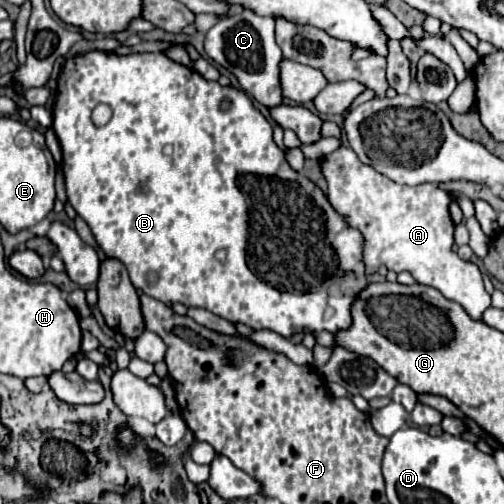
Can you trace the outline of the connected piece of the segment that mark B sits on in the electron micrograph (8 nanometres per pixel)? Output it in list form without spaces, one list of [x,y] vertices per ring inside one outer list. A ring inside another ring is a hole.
[[[88,51],[76,57],[68,57],[66,63],[62,65],[52,117],[54,117],[52,129],[62,147],[62,171],[64,171],[68,201],[76,209],[76,213],[88,223],[104,255],[114,257],[126,265],[130,273],[130,281],[136,289],[168,305],[178,301],[184,303],[186,307],[202,307],[212,311],[214,315],[224,317],[230,323],[240,321],[258,331],[270,329],[280,333],[282,337],[290,337],[300,331],[312,333],[322,329],[334,333],[340,329],[348,329],[352,325],[350,307],[358,297],[360,289],[364,289],[368,283],[364,263],[362,263],[362,243],[364,243],[362,235],[356,229],[352,229],[334,211],[326,195],[312,181],[308,181],[288,165],[284,151],[272,139],[270,121],[252,105],[250,97],[244,91],[234,87],[222,87],[218,81],[208,81],[194,69],[174,63],[172,59],[166,57],[166,53],[118,55],[108,51]],[[224,99],[230,101],[228,109],[220,107]],[[98,103],[110,105],[114,113],[104,127],[96,127],[90,119],[90,113]],[[220,247],[228,249],[224,261],[214,257],[214,251]],[[148,273],[156,273],[158,279],[154,283],[148,283],[146,279]]]

